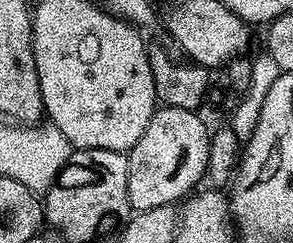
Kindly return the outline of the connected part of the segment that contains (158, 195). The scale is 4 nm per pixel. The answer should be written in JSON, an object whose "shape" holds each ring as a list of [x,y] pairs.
{"shape":[[[156,108],[153,119],[149,119],[149,127],[145,127],[145,135],[141,135],[141,139],[137,139],[137,143],[126,154],[128,203],[132,210],[182,202],[206,175],[207,164],[211,161],[211,137],[207,134],[206,123],[199,116],[194,109]]]}

